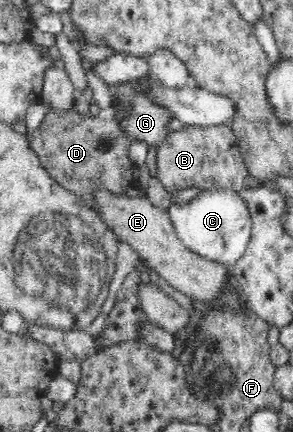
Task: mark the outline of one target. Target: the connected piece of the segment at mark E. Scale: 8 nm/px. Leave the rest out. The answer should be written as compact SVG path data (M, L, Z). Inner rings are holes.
M92 187L88 195L92 198L92 205L96 206L96 213L113 237L126 242L139 256L142 255L171 287L198 302L209 303L217 299L220 287L224 287L228 277L231 277L231 268L189 250L178 237L168 212L156 208L148 198L139 195L130 199L125 193L112 193L103 187Z

